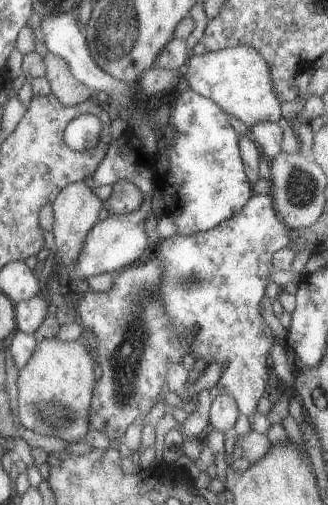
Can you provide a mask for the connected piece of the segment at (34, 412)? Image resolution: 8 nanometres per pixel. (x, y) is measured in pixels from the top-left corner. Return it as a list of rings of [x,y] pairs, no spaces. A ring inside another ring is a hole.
[[[56,336],[37,342],[28,362],[18,370],[18,422],[26,430],[50,435],[68,444],[80,441],[88,432],[89,404],[95,384],[93,367],[96,365],[82,345],[82,337],[62,342]]]

